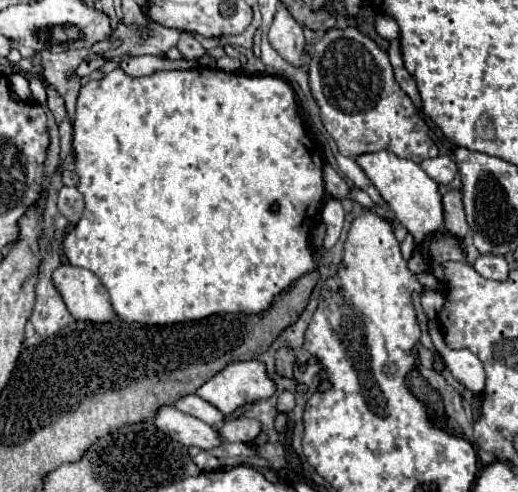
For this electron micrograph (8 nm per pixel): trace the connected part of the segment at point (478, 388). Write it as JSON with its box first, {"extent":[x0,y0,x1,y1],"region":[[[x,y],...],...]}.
{"extent":[429,321,485,395],"region":[[[429,321],[429,335],[433,339],[435,349],[445,359],[445,365],[451,371],[451,375],[465,389],[469,389],[471,393],[475,393],[475,395],[483,393],[483,389],[485,389],[485,369],[483,369],[483,363],[469,349],[457,349],[457,351],[449,349],[443,343],[443,337],[439,335],[435,323],[431,323],[431,321]]]}

